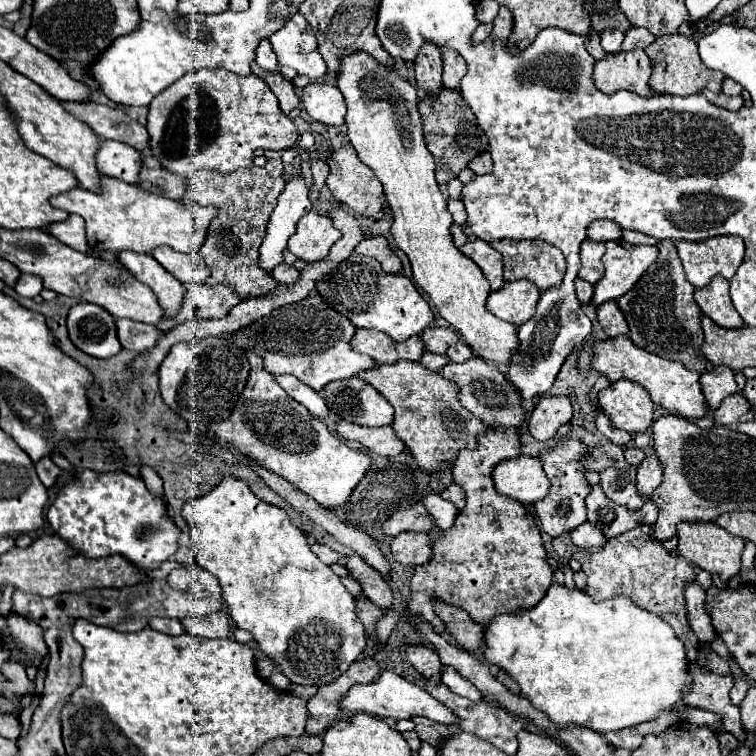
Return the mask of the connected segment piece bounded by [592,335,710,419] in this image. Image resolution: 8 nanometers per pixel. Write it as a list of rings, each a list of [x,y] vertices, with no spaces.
[[[626,335],[596,343],[592,367],[596,371],[600,371],[604,377],[608,377],[608,381],[612,381],[612,383],[618,379],[628,379],[628,381],[642,385],[650,393],[650,397],[656,405],[668,409],[670,413],[682,415],[686,419],[700,419],[710,411],[706,397],[700,389],[700,381],[698,381],[700,375],[698,373],[688,371],[686,367],[682,367],[676,361],[660,359],[658,355],[646,353],[644,349],[634,347],[634,343],[630,343]]]

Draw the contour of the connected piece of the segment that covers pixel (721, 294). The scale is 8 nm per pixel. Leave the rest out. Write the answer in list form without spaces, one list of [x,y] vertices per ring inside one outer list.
[[[716,275],[708,287],[696,289],[694,299],[700,305],[702,313],[708,315],[720,327],[744,327],[742,317],[732,305],[728,293],[728,281],[722,275]]]

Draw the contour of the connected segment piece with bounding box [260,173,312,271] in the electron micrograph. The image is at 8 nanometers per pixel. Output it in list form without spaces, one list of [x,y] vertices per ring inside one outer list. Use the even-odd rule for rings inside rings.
[[[294,173],[278,197],[278,205],[268,223],[268,235],[260,245],[260,267],[272,271],[282,263],[282,251],[288,237],[296,231],[296,223],[312,209],[308,201],[308,185],[302,173]]]

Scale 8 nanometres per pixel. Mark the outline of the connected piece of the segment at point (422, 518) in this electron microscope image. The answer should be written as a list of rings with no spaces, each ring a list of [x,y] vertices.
[[[410,503],[390,515],[388,521],[382,525],[384,535],[398,535],[402,531],[430,531],[430,519],[422,503]]]

